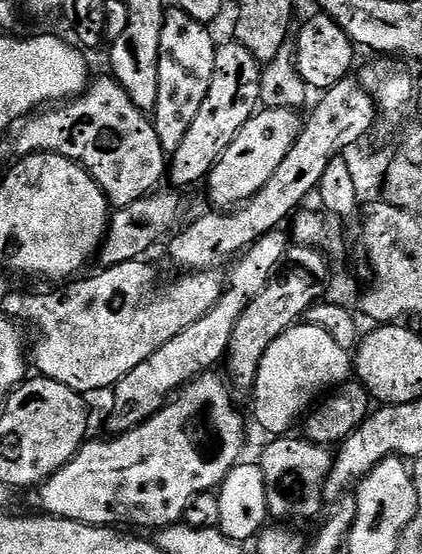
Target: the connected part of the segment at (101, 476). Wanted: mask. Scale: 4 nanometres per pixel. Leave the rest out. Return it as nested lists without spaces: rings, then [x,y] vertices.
[[[213,370],[201,373],[151,419],[143,421],[130,432],[109,438],[113,440],[90,439],[82,444],[67,466],[40,485],[41,504],[45,507],[42,509],[54,518],[98,526],[130,524],[133,530],[160,530],[178,523],[187,506],[191,506],[191,498],[220,489],[229,471],[242,459],[241,451],[245,448],[245,420],[233,401],[234,389],[224,375],[217,374]]]

